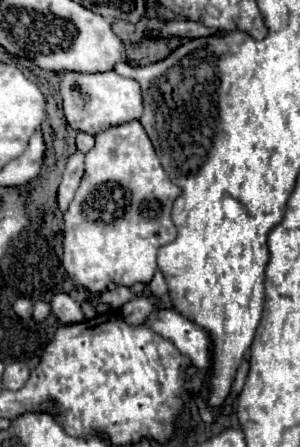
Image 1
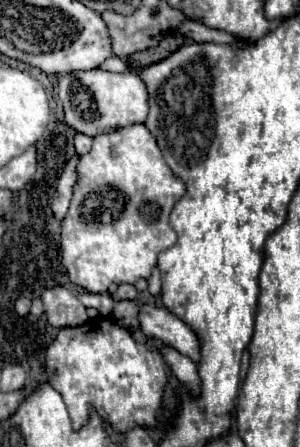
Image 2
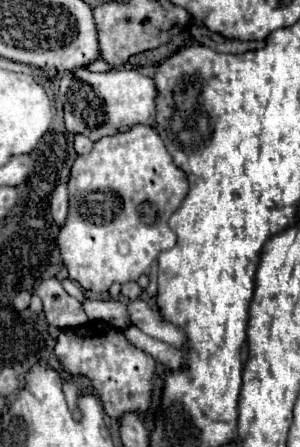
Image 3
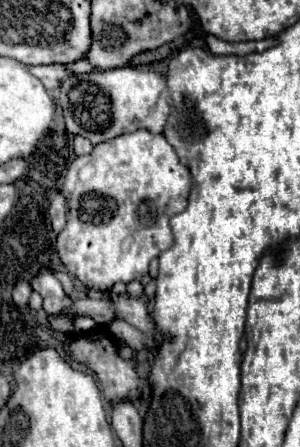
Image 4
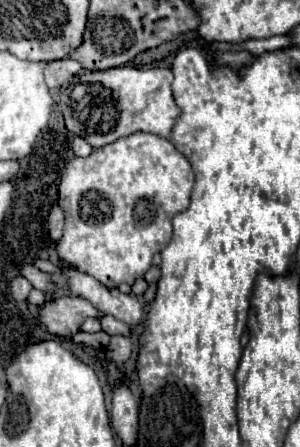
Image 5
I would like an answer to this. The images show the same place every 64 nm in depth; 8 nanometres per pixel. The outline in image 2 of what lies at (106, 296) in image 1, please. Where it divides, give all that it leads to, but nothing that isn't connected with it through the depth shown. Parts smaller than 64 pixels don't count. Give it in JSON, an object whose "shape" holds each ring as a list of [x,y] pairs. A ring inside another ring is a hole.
{"shape":[[[120,284],[112,298],[114,300],[136,300],[138,298],[138,290],[134,288],[134,284]]]}

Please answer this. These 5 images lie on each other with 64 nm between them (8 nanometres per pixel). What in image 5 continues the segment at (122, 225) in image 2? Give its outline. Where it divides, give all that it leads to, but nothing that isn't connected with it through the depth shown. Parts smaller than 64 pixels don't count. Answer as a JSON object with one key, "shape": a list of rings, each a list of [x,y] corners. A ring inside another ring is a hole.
{"shape":[[[136,132],[94,150],[88,158],[72,158],[62,170],[58,188],[58,204],[64,210],[64,236],[56,246],[58,256],[98,278],[108,288],[116,288],[122,282],[134,284],[136,278],[148,272],[154,254],[168,246],[172,238],[172,218],[188,208],[192,186],[194,172],[188,158],[180,154],[170,140],[156,134]]]}

